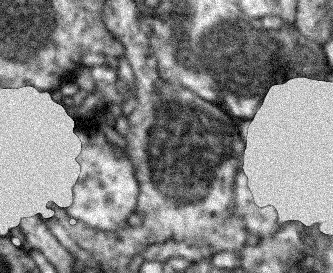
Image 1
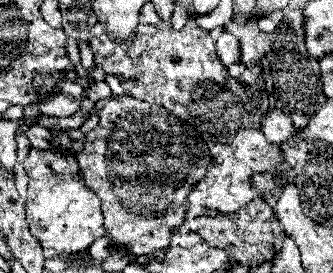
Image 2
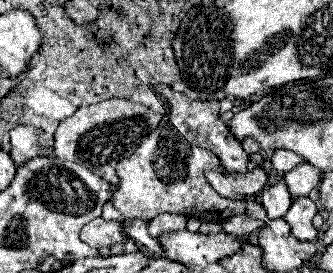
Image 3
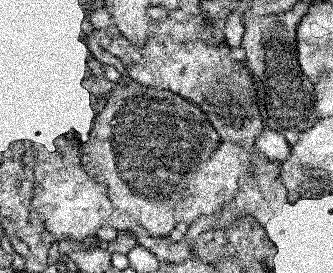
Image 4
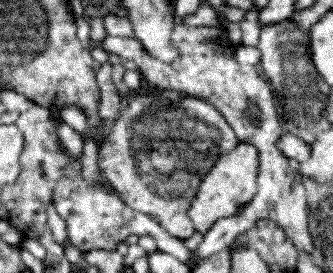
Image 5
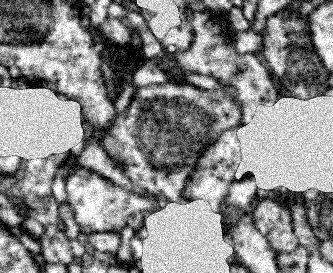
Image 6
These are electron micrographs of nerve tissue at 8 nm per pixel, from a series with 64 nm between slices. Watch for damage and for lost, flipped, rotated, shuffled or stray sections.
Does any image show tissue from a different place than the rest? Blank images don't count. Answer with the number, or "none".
3

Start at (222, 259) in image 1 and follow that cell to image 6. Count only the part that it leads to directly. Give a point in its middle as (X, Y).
(100, 206)

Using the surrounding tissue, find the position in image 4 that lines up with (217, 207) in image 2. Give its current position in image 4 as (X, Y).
(210, 224)

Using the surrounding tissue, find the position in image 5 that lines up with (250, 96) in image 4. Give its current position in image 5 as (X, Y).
(267, 98)

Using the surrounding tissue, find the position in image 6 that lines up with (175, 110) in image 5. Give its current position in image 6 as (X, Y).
(177, 92)

